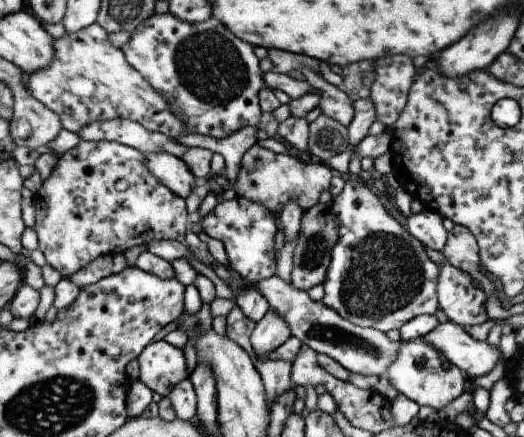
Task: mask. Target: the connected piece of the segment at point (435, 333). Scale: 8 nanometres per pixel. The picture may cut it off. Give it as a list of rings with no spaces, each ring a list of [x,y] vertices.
[[[451,321],[439,323],[422,339],[470,377],[486,375],[503,357],[499,347],[474,340],[464,327]]]

